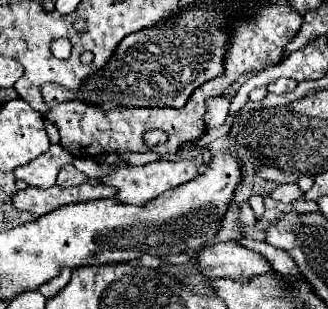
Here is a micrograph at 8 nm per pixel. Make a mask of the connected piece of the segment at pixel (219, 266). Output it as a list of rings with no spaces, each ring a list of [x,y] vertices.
[[[217,243],[205,249],[199,249],[197,263],[201,273],[207,279],[229,277],[233,281],[247,281],[257,275],[265,275],[271,271],[269,263],[263,257],[249,249],[241,249],[237,243]]]

